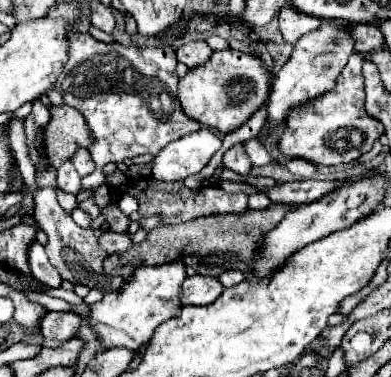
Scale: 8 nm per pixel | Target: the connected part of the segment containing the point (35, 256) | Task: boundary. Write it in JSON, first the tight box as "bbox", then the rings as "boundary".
{"bbox":[27,240,61,288],"boundary":[[[37,240],[31,242],[29,248],[27,248],[27,264],[29,264],[31,274],[33,274],[35,280],[39,280],[39,282],[45,284],[45,286],[59,288],[61,278],[59,278],[59,274],[55,272],[55,268],[49,264],[47,252],[45,252],[45,248],[43,248]]]}

